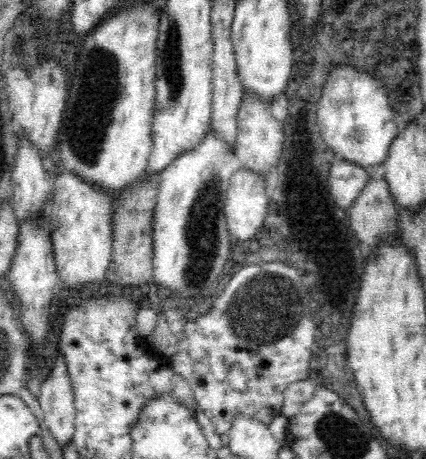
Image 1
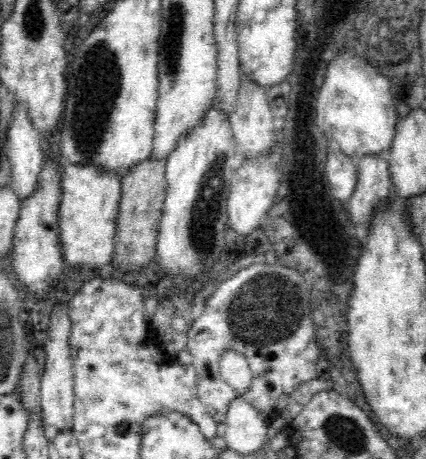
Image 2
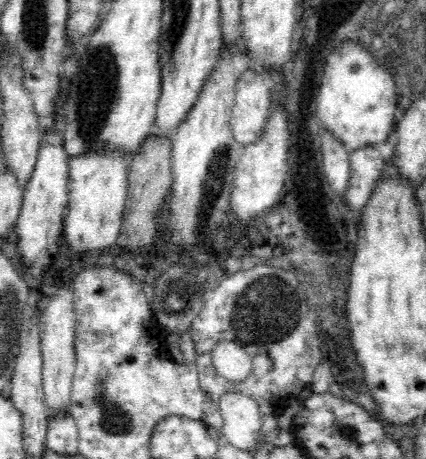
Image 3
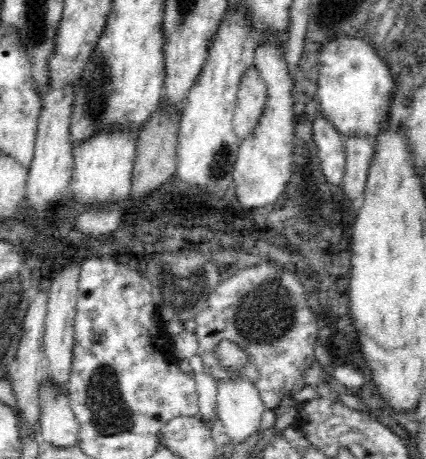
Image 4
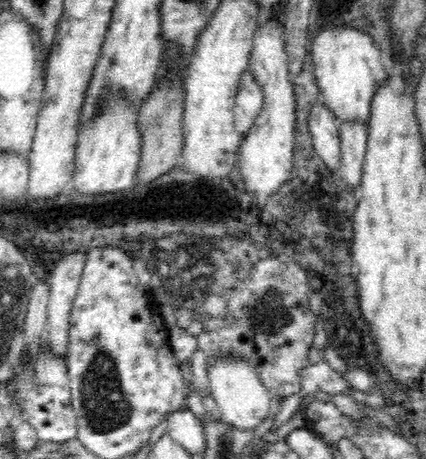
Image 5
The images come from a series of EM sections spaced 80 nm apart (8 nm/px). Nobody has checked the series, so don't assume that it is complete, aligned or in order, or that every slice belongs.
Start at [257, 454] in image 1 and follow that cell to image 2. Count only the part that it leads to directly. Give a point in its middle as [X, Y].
[246, 432]

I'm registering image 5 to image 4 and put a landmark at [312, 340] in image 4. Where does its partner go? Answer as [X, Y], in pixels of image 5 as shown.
[316, 340]

